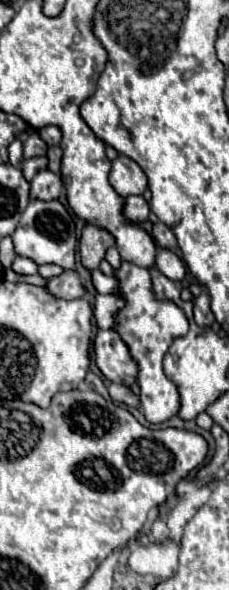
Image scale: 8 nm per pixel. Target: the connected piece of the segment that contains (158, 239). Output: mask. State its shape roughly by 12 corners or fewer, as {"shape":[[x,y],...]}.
{"shape":[[155,223],[151,235],[159,247],[177,249],[175,235],[163,223]]}

